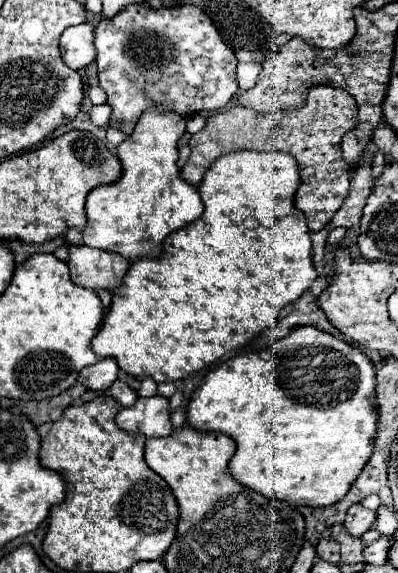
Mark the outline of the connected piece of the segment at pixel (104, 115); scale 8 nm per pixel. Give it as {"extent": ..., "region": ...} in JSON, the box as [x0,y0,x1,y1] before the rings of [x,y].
{"extent":[90,105,112,127],"region":[[[94,105],[92,111],[90,111],[90,119],[92,119],[94,125],[106,127],[108,121],[110,121],[110,113],[112,113],[110,105]]]}

